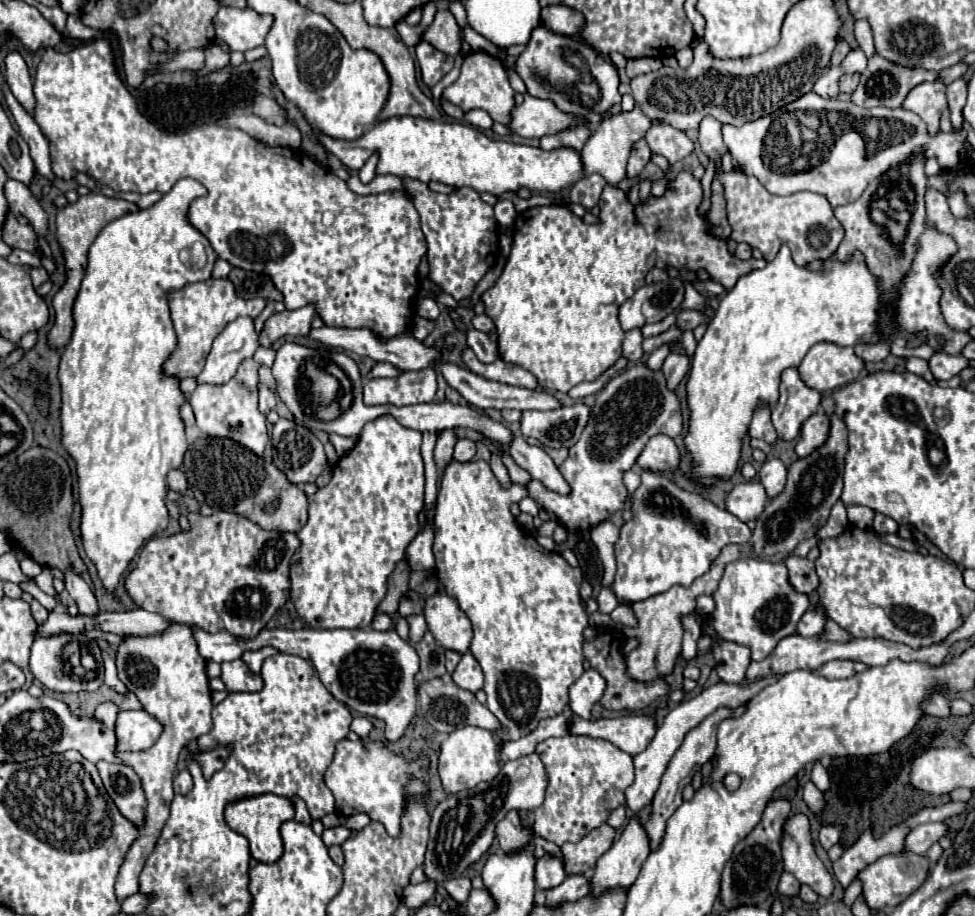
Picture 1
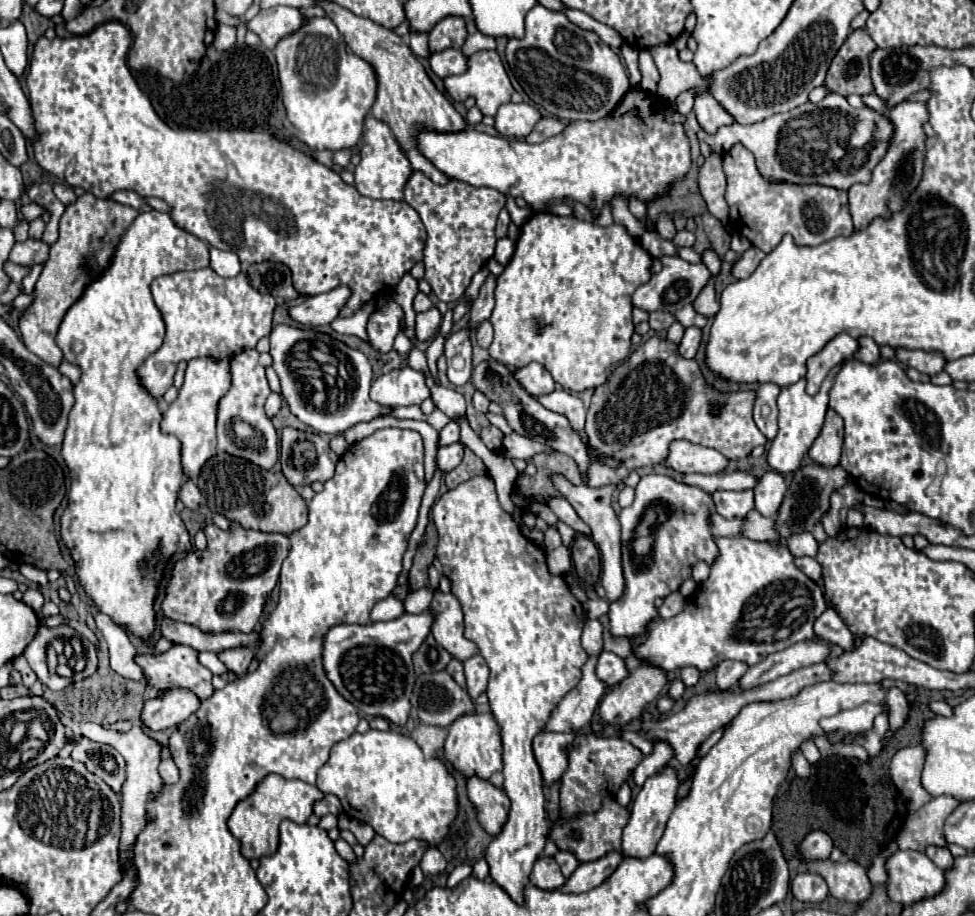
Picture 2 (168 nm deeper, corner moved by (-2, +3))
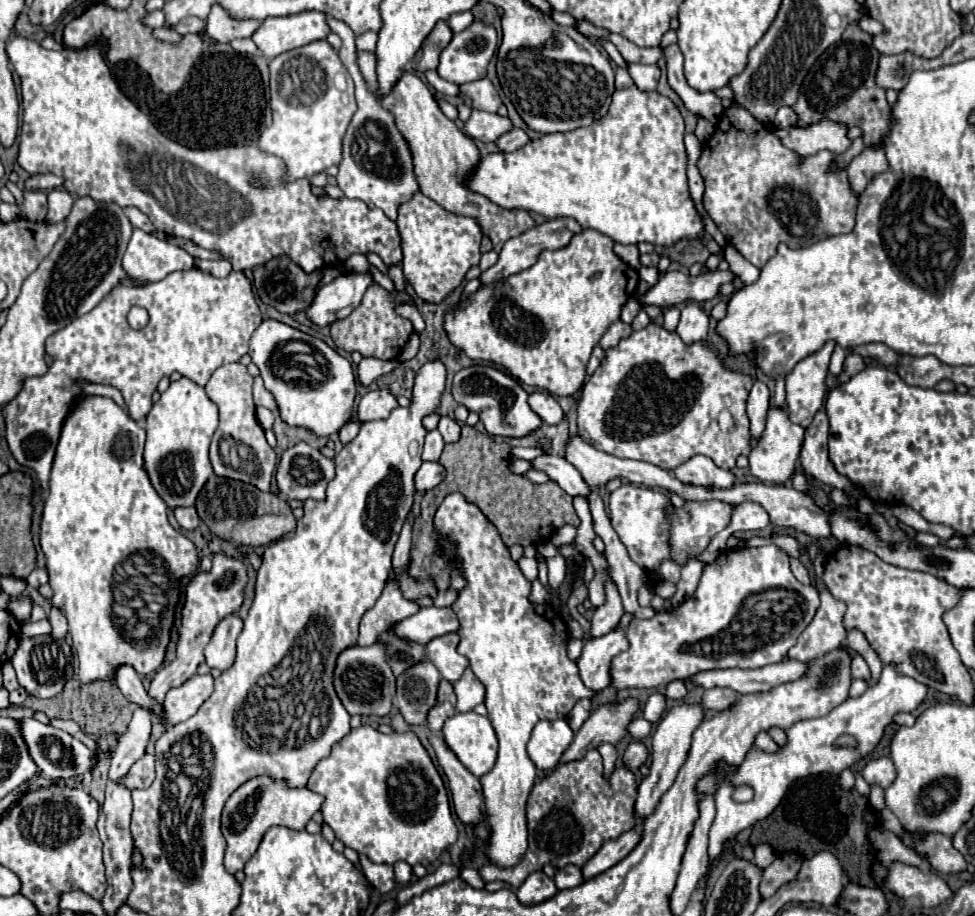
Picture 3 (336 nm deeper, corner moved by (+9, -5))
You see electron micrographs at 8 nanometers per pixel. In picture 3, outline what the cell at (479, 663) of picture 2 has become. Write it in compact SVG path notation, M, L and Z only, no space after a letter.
M470 667L454 683L454 693L458 697L458 705L456 705L458 711L470 711L472 707L484 701L484 685L476 679Z

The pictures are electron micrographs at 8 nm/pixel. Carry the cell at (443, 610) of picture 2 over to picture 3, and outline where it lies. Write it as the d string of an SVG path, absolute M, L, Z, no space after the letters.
M458 633L440 635L426 645L428 659L438 667L440 675L450 683L458 681L464 669L468 667L468 659L456 651L456 645L458 645Z

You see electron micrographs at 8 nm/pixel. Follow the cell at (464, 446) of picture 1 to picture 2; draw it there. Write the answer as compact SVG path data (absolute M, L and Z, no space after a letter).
M461 443L439 447L439 451L437 451L437 467L441 469L441 473L449 473L451 469L455 469L461 463L461 459L463 459Z

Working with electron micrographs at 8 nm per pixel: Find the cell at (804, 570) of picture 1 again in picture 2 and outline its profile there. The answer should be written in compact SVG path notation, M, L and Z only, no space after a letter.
M797 557L795 565L813 581L821 581L821 565L813 557Z

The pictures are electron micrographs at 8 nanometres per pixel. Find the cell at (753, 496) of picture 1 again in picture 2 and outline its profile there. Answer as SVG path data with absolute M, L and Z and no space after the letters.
M719 491L713 495L715 511L725 519L745 517L753 509L753 491Z

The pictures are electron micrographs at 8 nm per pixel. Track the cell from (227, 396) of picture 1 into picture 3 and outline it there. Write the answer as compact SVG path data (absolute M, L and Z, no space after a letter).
M228 363L212 373L204 389L220 409L220 425L210 445L210 461L214 473L220 477L252 483L260 491L270 491L270 479L276 467L276 453L268 445L264 429L256 421L252 401L252 375L246 371L242 363Z

